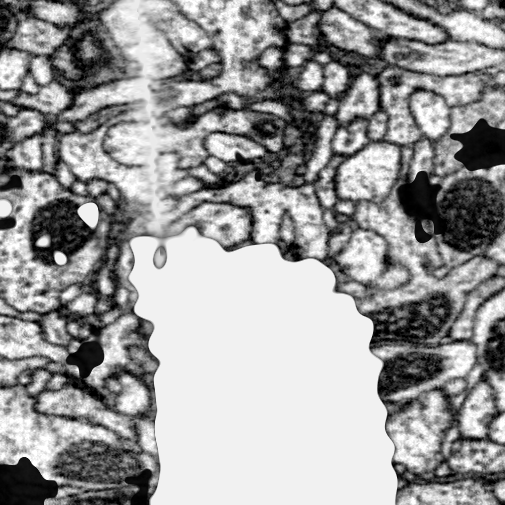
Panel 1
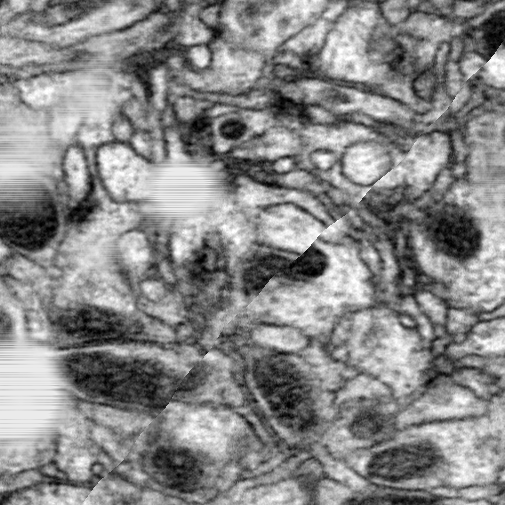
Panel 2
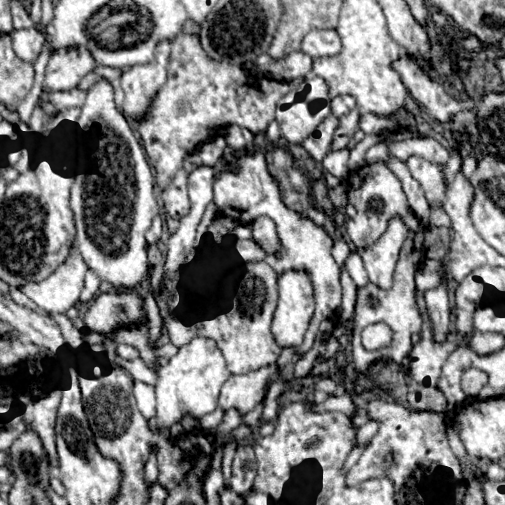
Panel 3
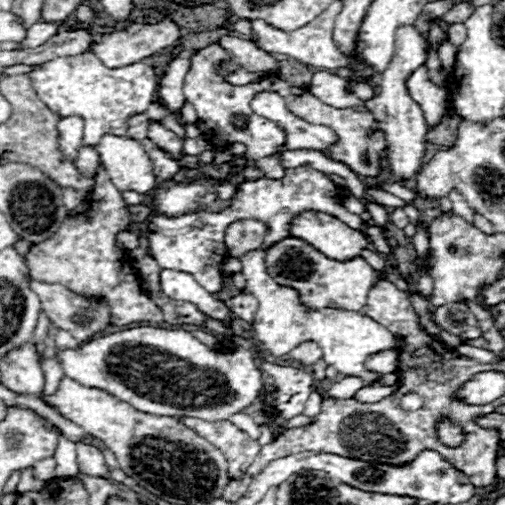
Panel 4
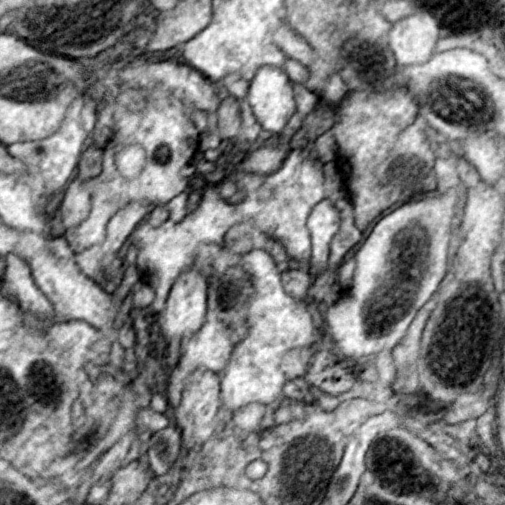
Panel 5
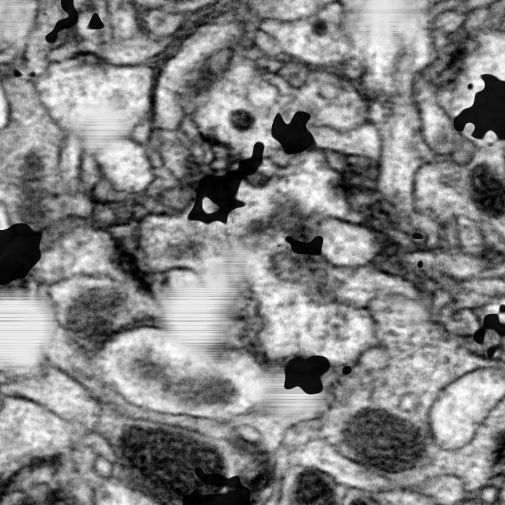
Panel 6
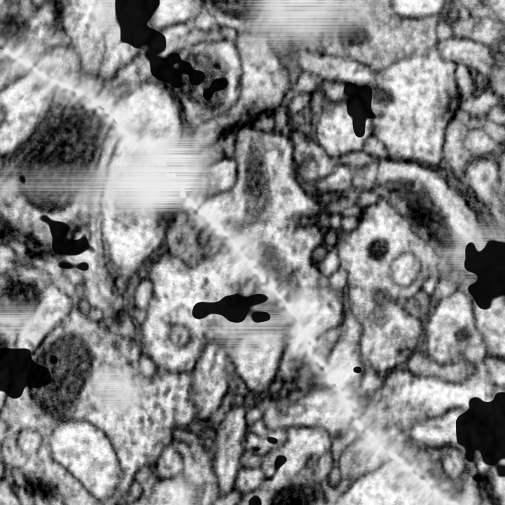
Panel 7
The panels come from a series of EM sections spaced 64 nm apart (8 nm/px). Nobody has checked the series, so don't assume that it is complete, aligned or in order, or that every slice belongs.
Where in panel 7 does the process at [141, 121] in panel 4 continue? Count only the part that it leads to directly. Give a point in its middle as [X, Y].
[377, 150]

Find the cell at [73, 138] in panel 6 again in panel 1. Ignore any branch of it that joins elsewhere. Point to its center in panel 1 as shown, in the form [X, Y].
[431, 113]

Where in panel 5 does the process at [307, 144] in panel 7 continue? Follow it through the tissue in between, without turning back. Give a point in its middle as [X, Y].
[253, 131]

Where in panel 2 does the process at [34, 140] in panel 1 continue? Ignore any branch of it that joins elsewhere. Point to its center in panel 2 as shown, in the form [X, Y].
[477, 167]

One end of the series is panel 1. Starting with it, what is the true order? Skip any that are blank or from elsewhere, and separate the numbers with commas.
1, 2, 3, 4, 5, 6, 7

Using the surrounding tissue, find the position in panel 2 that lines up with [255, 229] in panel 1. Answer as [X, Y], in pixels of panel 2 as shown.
[242, 230]

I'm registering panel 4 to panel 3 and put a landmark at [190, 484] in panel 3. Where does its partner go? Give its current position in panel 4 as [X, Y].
[458, 377]

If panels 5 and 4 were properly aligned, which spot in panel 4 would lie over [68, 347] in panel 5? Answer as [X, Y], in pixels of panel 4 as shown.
[446, 180]

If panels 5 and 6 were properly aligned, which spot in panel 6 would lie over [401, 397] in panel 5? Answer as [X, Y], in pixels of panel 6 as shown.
[259, 460]

